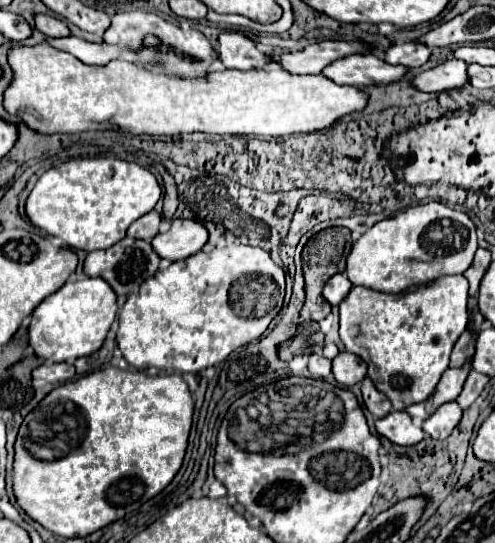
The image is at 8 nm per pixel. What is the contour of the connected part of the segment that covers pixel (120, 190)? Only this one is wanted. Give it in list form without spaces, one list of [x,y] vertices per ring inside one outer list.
[[[118,157],[71,158],[35,183],[27,199],[27,215],[33,225],[63,239],[75,249],[97,251],[119,243],[129,225],[153,211],[161,197],[161,187],[151,171]]]

